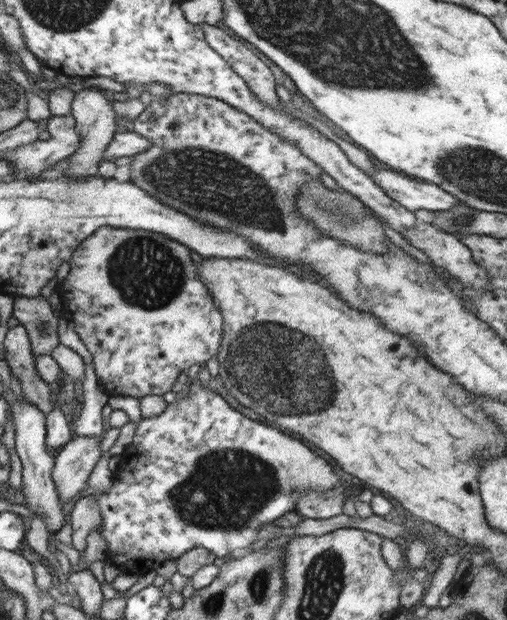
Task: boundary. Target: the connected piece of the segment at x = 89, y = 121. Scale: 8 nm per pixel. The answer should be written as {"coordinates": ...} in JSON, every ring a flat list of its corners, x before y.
{"coordinates":[[88,88,78,92,71,100,71,114,75,117,75,128,81,137,79,148,71,155,69,169,65,171,64,177,89,178,98,176,98,166,102,162,105,147,113,141,113,137,118,133,117,113,112,109,110,101,104,97,104,93,99,88]]}

